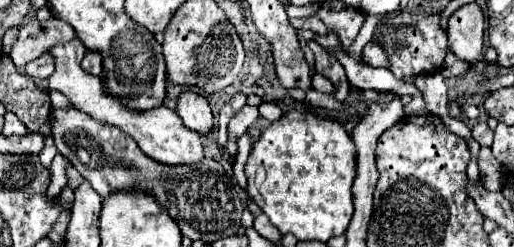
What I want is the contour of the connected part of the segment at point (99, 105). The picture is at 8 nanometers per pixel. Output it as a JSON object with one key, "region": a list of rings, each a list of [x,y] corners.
{"region":[[[75,37],[69,43],[59,43],[55,47],[49,49],[49,55],[53,55],[55,59],[55,67],[57,71],[49,77],[49,89],[57,89],[61,91],[73,107],[87,111],[89,115],[93,115],[93,119],[109,123],[119,127],[125,135],[133,137],[135,143],[139,145],[139,149],[153,161],[163,163],[163,165],[195,165],[203,159],[203,145],[201,145],[201,137],[193,131],[189,131],[183,123],[181,117],[167,109],[165,105],[155,107],[153,111],[129,111],[121,99],[113,99],[113,95],[109,95],[103,87],[103,81],[99,77],[87,75],[85,71],[81,71],[81,59],[85,55],[85,45]]]}

